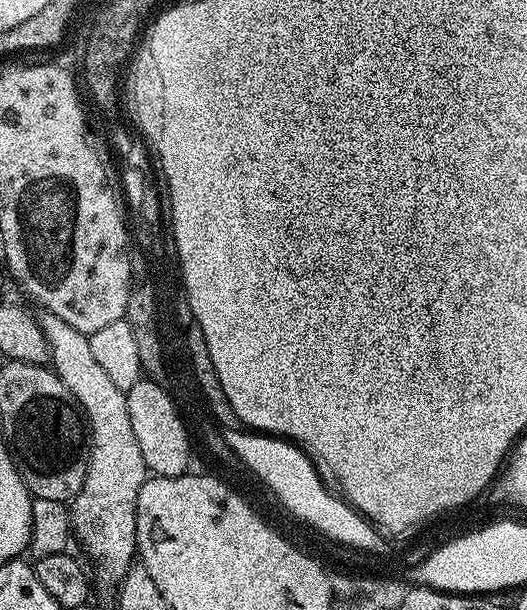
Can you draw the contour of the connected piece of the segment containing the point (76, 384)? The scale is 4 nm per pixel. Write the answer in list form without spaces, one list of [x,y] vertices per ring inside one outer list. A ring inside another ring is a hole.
[[[46,311],[40,312],[37,317],[39,330],[47,341],[50,368],[69,387],[76,405],[79,406],[85,418],[86,428],[89,430],[89,448],[87,451],[87,470],[85,483],[81,491],[70,502],[71,532],[74,540],[83,544],[85,552],[91,556],[95,564],[93,577],[96,582],[103,585],[118,586],[123,576],[129,572],[137,557],[135,543],[135,528],[137,527],[137,495],[146,483],[149,470],[145,459],[141,459],[141,446],[137,443],[137,435],[133,435],[133,423],[129,423],[129,407],[127,394],[124,389],[117,387],[109,380],[109,374],[97,364],[93,350],[89,347],[89,336],[77,331],[77,327],[69,327],[65,319],[57,319],[57,315]]]

